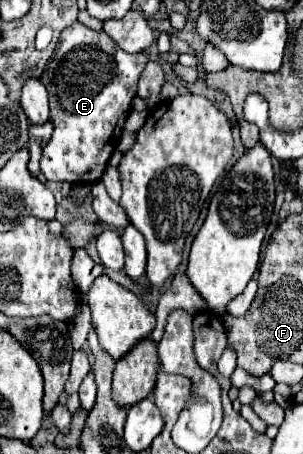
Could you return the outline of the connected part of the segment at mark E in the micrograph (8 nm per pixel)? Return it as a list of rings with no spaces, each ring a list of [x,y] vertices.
[[[75,22],[67,26],[61,36],[59,44],[55,48],[55,54],[51,56],[45,72],[43,82],[49,92],[49,104],[51,104],[51,122],[55,126],[53,138],[43,150],[41,158],[41,172],[47,180],[55,182],[69,182],[69,184],[95,184],[101,180],[107,162],[119,144],[119,136],[125,124],[125,118],[131,112],[131,102],[137,96],[137,80],[147,64],[147,54],[129,54],[123,52],[117,42],[107,36],[103,30],[91,30],[83,26],[81,22]]]

